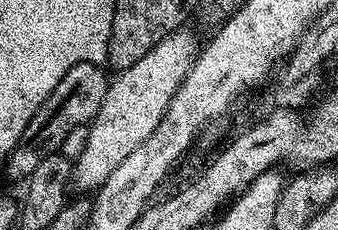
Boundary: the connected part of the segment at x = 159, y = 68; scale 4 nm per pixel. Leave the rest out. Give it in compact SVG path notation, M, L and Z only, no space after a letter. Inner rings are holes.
M187 29L174 30L153 48L149 48L149 52L145 52L145 56L141 56L141 60L137 60L137 64L118 71L108 81L105 100L101 100L101 108L97 112L97 116L87 126L89 140L85 140L85 148L73 162L74 189L88 190L88 192L98 190L105 184L105 180L109 180L109 172L113 172L113 168L117 168L117 164L121 164L121 160L125 160L125 156L129 156L129 152L133 152L133 148L145 144L145 140L149 140L149 136L153 136L153 128L157 128L157 124L161 124L161 116L165 116L173 96L181 88L192 62L195 61L201 49L201 42L195 39L194 32Z

